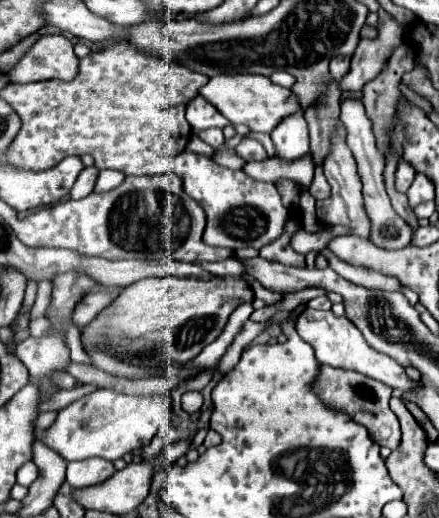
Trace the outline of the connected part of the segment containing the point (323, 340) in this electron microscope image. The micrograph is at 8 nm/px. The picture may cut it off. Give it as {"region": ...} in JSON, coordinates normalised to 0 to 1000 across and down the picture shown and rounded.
{"region":[[[702,595],[679,610],[674,641],[692,660],[702,660],[715,672],[720,695],[729,703],[752,703],[752,707],[765,707],[765,710],[811,714],[820,722],[834,722],[852,734],[866,734],[866,737],[884,741],[888,749],[911,749],[916,757],[943,757],[943,753],[952,753],[952,741],[961,741],[957,734],[929,730],[920,707],[911,707],[902,695],[893,695],[888,687],[843,672],[834,664],[834,656],[825,653],[820,637],[793,614],[765,614],[756,602],[729,602],[729,598]]]}

